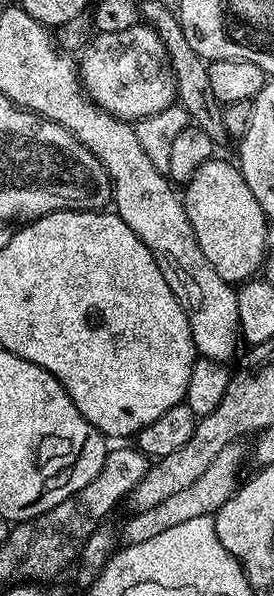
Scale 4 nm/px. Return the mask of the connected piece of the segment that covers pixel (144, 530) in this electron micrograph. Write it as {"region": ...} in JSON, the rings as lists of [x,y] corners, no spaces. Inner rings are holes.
{"region":[[[229,445],[211,460],[207,467],[207,472],[199,476],[199,480],[193,481],[188,488],[182,488],[180,492],[175,492],[168,500],[155,504],[155,508],[147,508],[147,512],[138,514],[130,513],[129,519],[121,526],[122,543],[125,546],[144,544],[155,536],[160,536],[162,532],[167,532],[167,528],[175,528],[175,524],[183,524],[186,520],[195,520],[195,516],[213,516],[221,509],[223,503],[228,498],[237,493],[239,477],[237,473],[241,470],[241,450],[240,445]]]}

